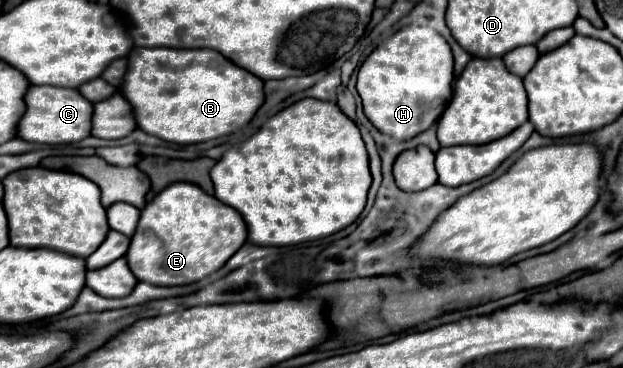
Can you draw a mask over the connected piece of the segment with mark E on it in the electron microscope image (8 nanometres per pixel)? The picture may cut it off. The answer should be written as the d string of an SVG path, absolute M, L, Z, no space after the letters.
M174 182L142 210L126 258L140 282L180 286L198 282L222 268L244 242L246 226L238 210L206 194L196 184Z

